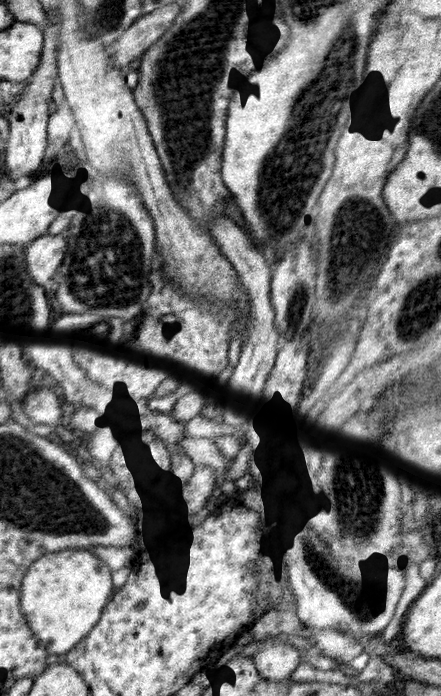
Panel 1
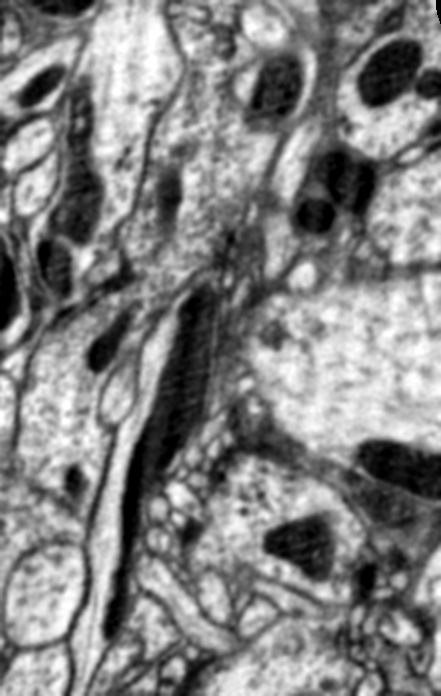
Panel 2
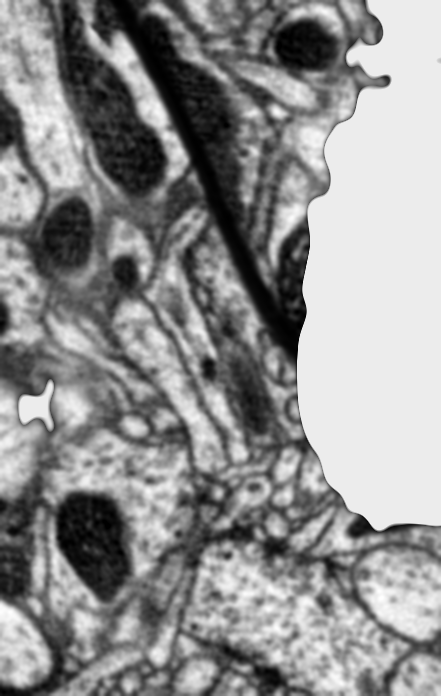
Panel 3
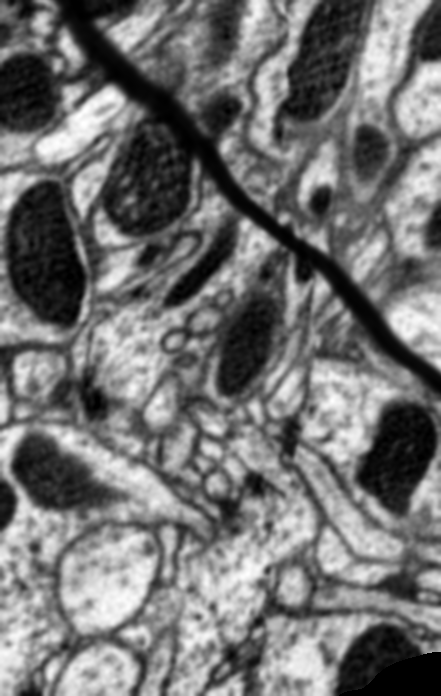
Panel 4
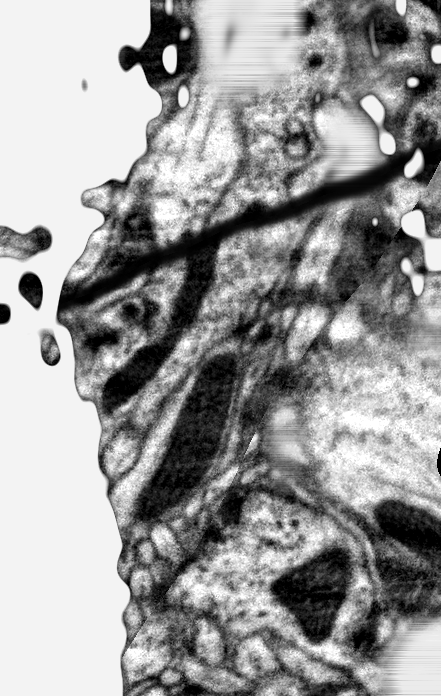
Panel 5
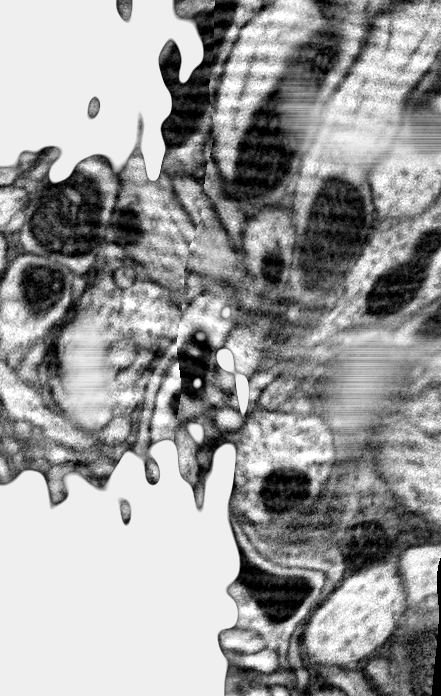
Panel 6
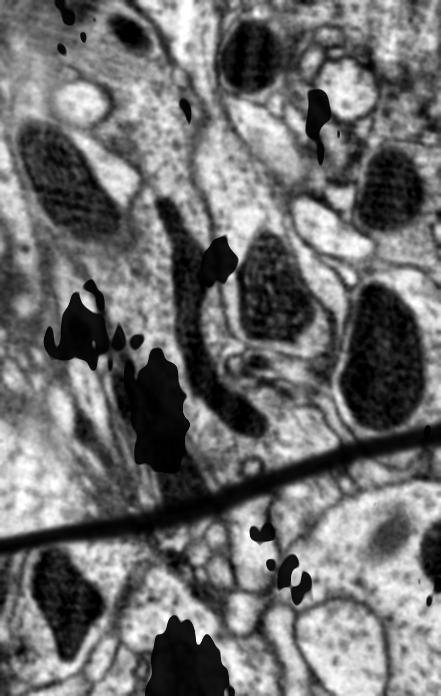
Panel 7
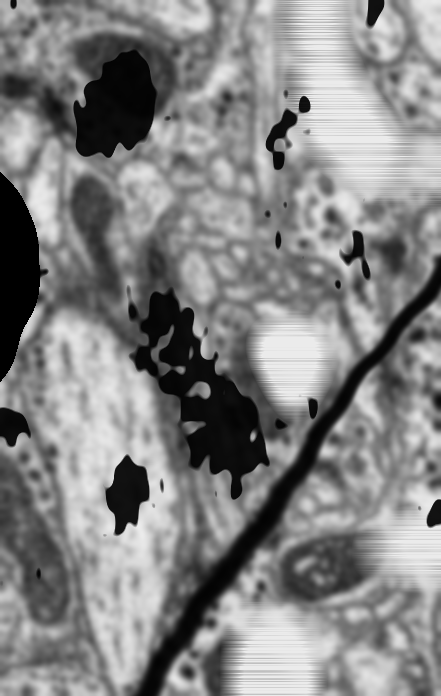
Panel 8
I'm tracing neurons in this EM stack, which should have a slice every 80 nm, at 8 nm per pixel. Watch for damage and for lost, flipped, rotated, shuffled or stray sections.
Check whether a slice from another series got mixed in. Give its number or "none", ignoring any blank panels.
8

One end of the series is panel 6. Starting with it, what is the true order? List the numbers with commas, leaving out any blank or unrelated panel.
6, 1, 3, 4, 7, 5, 2

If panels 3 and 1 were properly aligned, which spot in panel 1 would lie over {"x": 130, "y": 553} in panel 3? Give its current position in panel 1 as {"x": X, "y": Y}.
{"x": 327, "y": 521}

